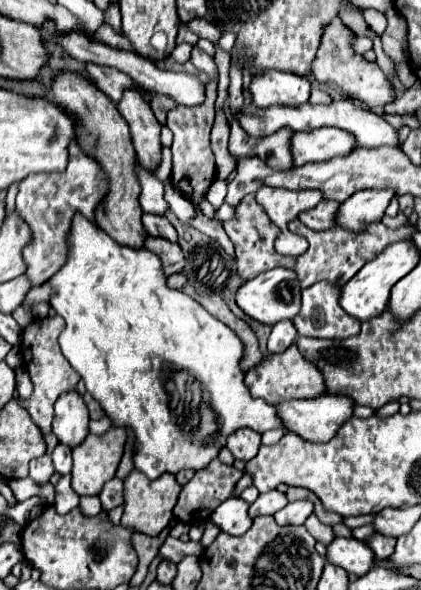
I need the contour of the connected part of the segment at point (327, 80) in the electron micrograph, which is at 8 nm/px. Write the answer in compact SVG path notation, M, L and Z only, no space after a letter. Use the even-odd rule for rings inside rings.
M334 18L322 34L320 40L320 48L316 52L314 64L312 64L312 74L314 78L328 90L334 90L336 94L340 94L342 98L352 98L352 100L360 100L368 106L386 106L390 102L396 100L396 94L386 78L386 74L378 68L376 62L368 62L362 56L358 56L352 46L352 32L338 20Z

